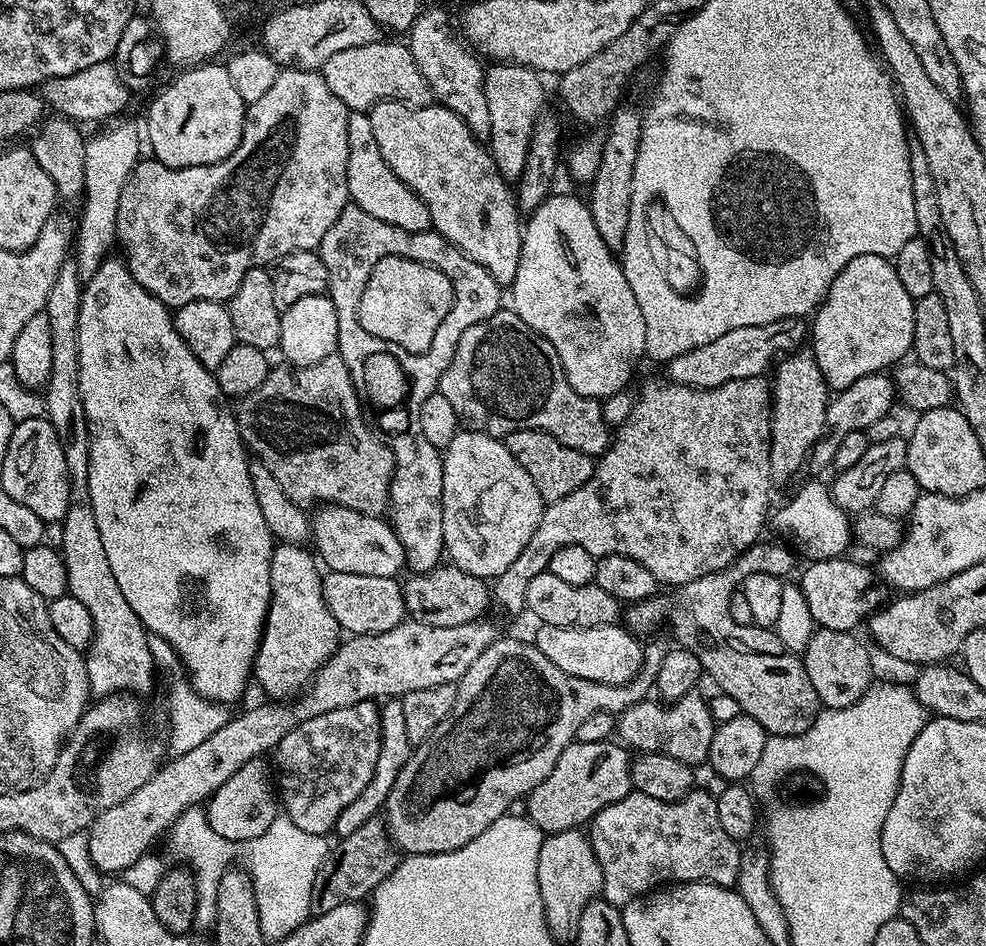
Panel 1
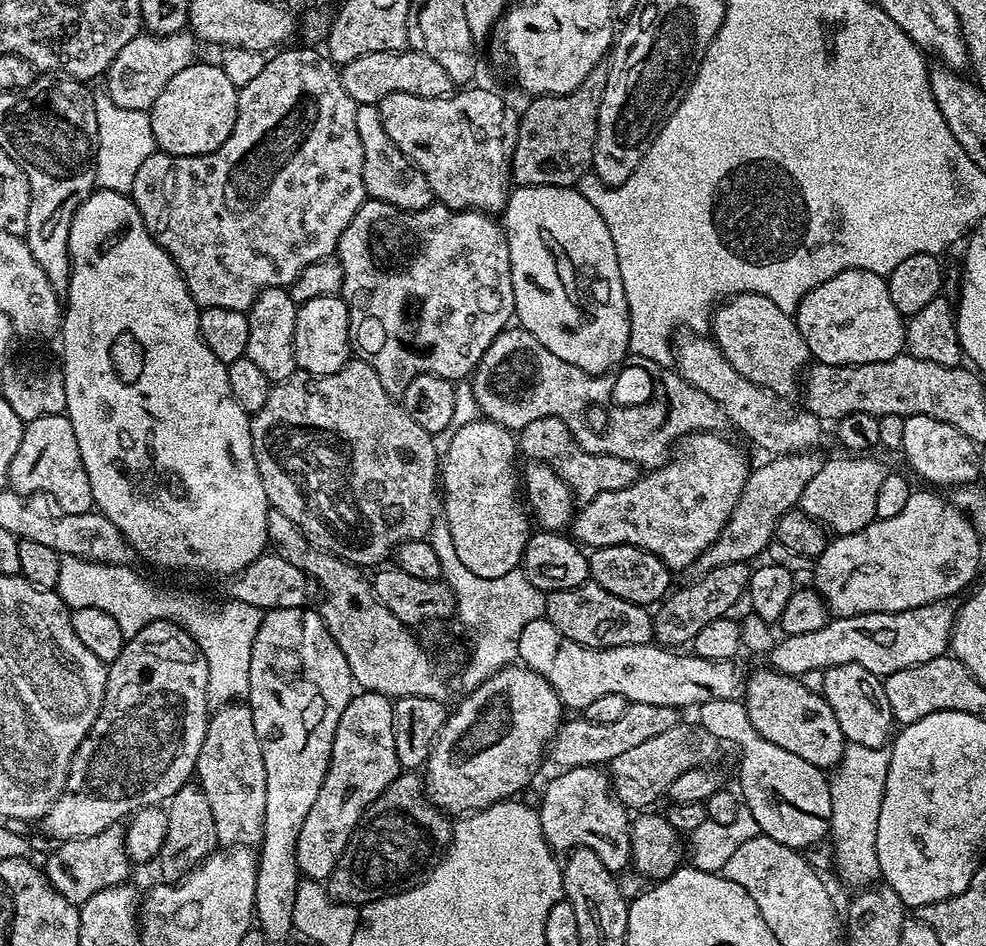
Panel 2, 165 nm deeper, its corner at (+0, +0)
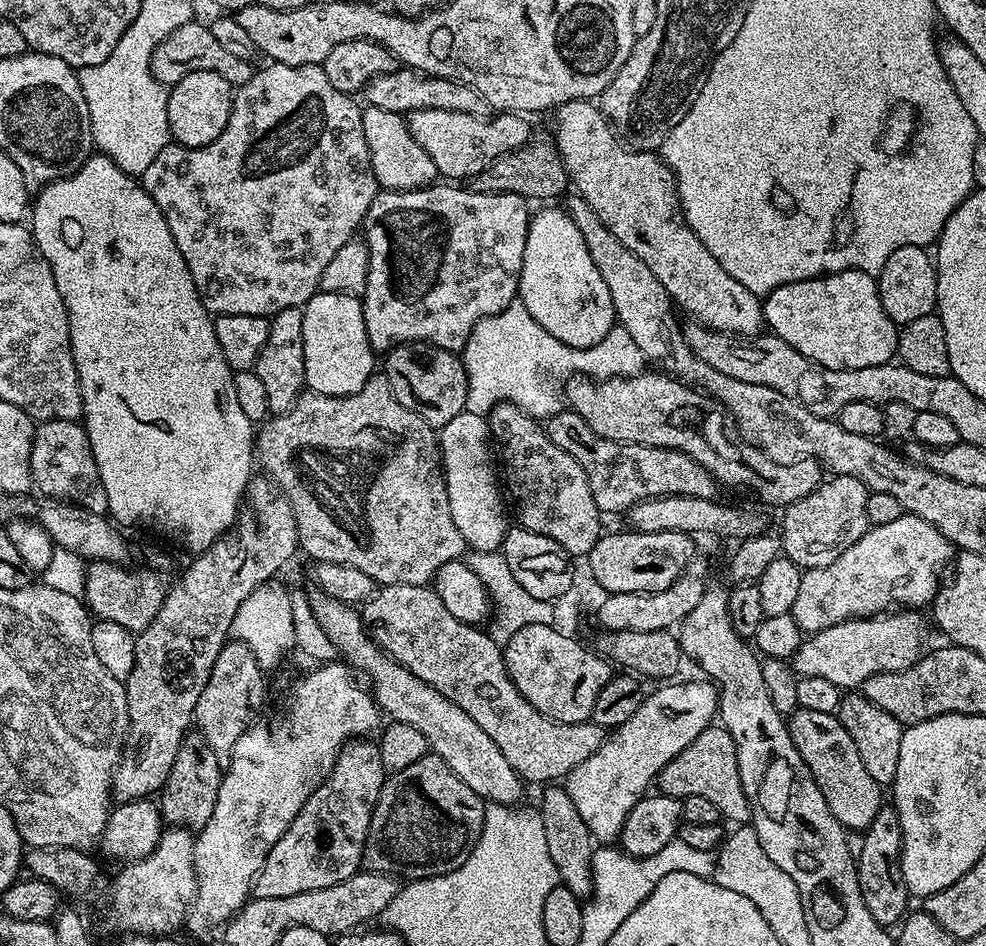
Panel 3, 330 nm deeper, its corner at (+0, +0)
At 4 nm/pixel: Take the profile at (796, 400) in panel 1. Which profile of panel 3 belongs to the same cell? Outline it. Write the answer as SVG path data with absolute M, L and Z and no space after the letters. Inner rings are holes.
M571 100L555 109L556 116L556 136L554 143L562 162L568 171L568 178L571 187L585 200L602 218L602 226L626 246L626 250L631 250L650 266L654 278L662 282L666 294L670 297L685 317L691 318L695 323L704 324L708 328L713 328L715 332L731 332L741 338L755 336L765 327L764 305L761 297L755 296L742 282L735 278L730 278L726 270L702 246L702 242L692 227L686 223L680 210L680 202L674 187L674 181L668 165L656 152L638 152L634 148L625 146L612 131L612 125L604 113L592 100Z

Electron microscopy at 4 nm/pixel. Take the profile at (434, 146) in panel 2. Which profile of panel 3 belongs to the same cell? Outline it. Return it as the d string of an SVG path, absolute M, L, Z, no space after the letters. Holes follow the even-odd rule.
M414 110L407 113L406 119L410 134L430 154L437 173L448 182L468 182L486 171L498 157L524 147L533 135L531 126L524 121L527 119L515 112L475 116L454 110Z

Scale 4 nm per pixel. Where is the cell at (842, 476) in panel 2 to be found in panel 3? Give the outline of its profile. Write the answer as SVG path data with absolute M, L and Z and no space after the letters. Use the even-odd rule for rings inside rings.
M829 475L806 498L783 509L784 521L778 535L783 555L801 570L830 566L840 554L854 545L870 529L866 518L866 498L870 489L858 478Z

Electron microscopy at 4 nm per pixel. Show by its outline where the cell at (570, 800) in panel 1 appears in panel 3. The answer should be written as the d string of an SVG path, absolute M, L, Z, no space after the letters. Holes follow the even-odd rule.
M709 726L678 754L660 772L658 788L665 796L683 798L702 794L702 798L710 798L714 806L718 806L721 817L725 821L733 820L733 825L744 826L751 821L752 807L746 798L746 790L742 790L742 774L738 772L738 754L734 746L734 738L722 726Z

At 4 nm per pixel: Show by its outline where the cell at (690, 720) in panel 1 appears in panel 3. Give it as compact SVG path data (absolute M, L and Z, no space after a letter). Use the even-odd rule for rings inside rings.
M405 584L377 587L362 605L362 619L369 636L387 655L406 666L410 674L422 678L422 682L434 686L438 694L450 698L454 706L462 706L494 738L506 762L529 785L563 781L574 766L582 766L604 744L605 729L594 723L563 724L534 710L508 676L501 645L477 625L458 622L446 610L442 598L438 598L435 587Z

